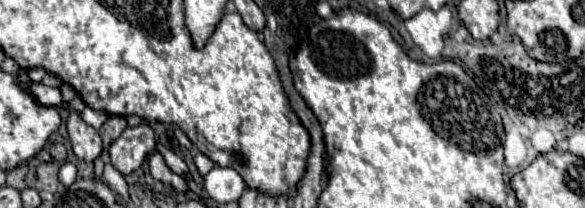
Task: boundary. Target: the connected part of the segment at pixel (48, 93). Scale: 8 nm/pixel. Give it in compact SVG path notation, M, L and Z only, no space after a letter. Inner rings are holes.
M30 84L30 92L32 96L44 104L44 106L60 106L62 104L62 96L58 90L50 88L50 86L44 86L44 84Z

